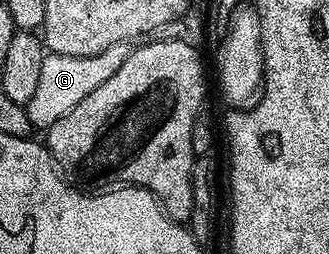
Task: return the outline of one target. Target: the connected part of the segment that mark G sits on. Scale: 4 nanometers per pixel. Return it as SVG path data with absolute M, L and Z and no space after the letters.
M135 41L119 42L110 44L102 52L94 56L62 56L61 54L45 53L42 60L42 73L38 75L38 88L34 91L34 96L30 98L27 104L28 119L30 124L40 132L47 132L66 112L74 112L98 84L106 84L126 60L136 51L137 43Z

